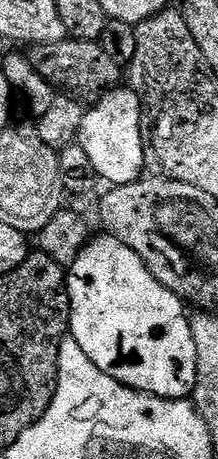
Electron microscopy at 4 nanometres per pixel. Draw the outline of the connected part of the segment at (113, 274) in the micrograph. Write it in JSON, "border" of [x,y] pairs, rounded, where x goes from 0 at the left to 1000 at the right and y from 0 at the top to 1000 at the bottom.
{"border":[[[468,508],[450,521],[445,514],[413,519],[408,532],[362,551],[362,560],[335,571],[335,580],[312,584],[307,614],[317,619],[312,728],[362,752],[362,760],[381,760],[381,769],[399,769],[399,778],[417,778],[417,786],[436,786],[436,795],[454,795],[454,804],[472,804],[472,813],[491,813],[491,821],[528,821],[528,830],[546,830],[569,843],[610,843],[624,852],[651,852],[711,865],[867,869],[881,863],[904,828],[904,780],[894,778],[894,743],[876,734],[876,717],[867,715],[872,688],[849,686],[853,662],[803,636],[752,625],[683,593],[674,577],[647,566],[647,556],[619,551],[619,542],[564,534],[564,525],[546,525],[528,514],[495,508]]]}

